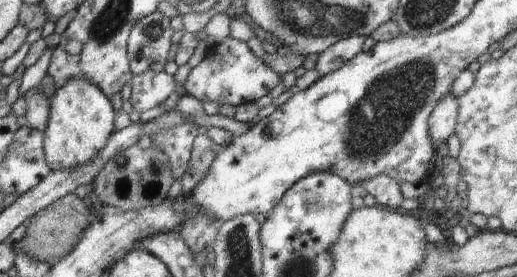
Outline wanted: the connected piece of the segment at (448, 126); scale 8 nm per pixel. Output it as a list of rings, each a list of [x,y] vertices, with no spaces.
[[[449,91],[429,117],[430,137],[434,146],[446,143],[455,132],[459,100]]]

